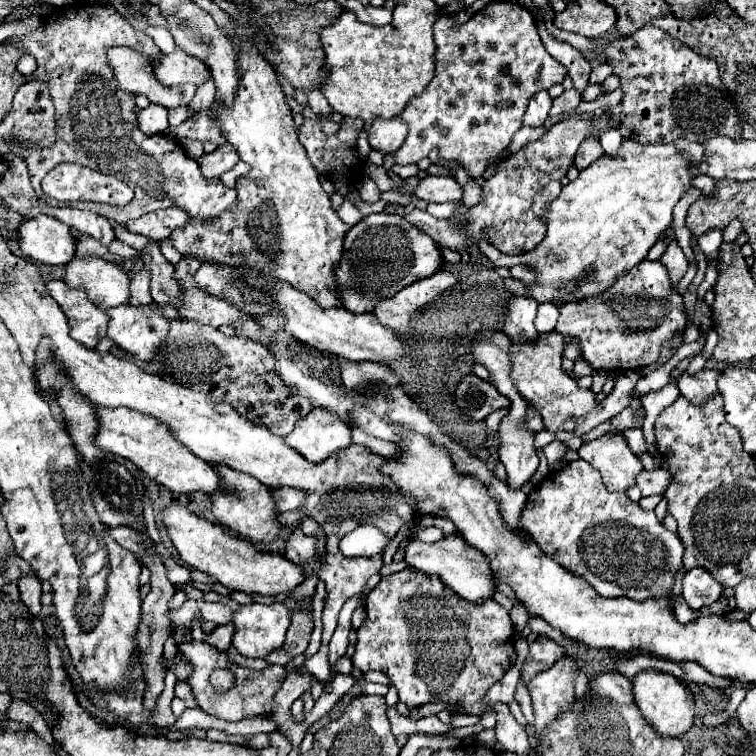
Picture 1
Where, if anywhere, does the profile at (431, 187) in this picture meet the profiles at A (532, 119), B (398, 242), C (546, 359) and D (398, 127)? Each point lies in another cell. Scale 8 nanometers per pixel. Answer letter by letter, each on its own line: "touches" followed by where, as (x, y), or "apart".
A: apart
B: apart
C: apart
D: apart

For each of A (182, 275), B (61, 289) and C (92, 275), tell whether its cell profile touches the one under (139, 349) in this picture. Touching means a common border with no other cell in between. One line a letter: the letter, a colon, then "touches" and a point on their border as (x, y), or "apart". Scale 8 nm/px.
A: apart
B: touches (107, 322)
C: touches (116, 306)

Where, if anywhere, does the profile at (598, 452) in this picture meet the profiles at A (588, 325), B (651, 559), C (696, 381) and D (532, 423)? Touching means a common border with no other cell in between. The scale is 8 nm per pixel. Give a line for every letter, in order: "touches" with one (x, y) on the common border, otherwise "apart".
A: apart
B: touches (600, 476)
C: apart
D: apart

